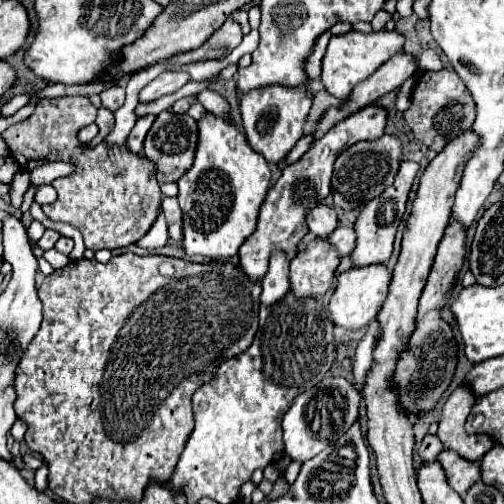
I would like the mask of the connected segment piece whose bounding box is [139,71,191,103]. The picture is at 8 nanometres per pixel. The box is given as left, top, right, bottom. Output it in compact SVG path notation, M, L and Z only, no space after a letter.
M163 71L157 79L153 79L147 87L141 89L139 93L139 101L141 103L149 103L149 101L155 101L163 95L169 95L169 93L175 93L177 89L181 89L187 81L189 81L189 73L185 71Z

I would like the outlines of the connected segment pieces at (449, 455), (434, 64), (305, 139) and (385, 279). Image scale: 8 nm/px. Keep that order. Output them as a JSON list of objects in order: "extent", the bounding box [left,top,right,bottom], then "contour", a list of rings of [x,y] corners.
[{"extent":[437,449,481,497],"contour":[[[449,449],[441,451],[439,457],[437,457],[437,461],[445,469],[451,487],[461,497],[469,491],[469,487],[473,483],[477,483],[481,479],[481,465],[479,465],[479,461],[467,461],[467,459],[463,459],[455,451],[449,451]]]},{"extent":[419,49,443,71],"contour":[[[425,49],[419,57],[419,69],[423,69],[423,71],[441,71],[443,63],[441,63],[439,55],[433,49]]]},{"extent":[287,135,313,163],"contour":[[[303,135],[301,139],[299,139],[299,143],[293,147],[293,151],[289,153],[289,159],[287,159],[287,163],[293,163],[293,161],[297,161],[309,147],[311,147],[311,143],[313,143],[313,135]]]},{"extent":[327,265,391,331],"contour":[[[385,265],[349,269],[343,275],[339,275],[335,293],[331,295],[331,301],[327,307],[335,327],[357,331],[357,329],[365,327],[367,323],[371,323],[377,317],[377,313],[379,313],[379,309],[387,297],[389,283],[391,283],[391,271],[387,271]]]}]

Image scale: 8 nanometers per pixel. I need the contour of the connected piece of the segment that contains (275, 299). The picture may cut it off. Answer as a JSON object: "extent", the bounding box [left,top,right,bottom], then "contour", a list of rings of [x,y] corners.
{"extent":[261,253,289,307],"contour":[[[273,253],[269,261],[269,271],[261,281],[261,305],[271,307],[279,303],[289,293],[289,261],[283,253]]]}

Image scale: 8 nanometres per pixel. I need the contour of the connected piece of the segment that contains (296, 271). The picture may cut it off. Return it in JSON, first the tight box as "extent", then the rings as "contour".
{"extent":[291,239,339,299],"contour":[[[315,239],[291,261],[291,291],[295,299],[315,299],[325,295],[335,279],[339,265],[337,253],[325,243]]]}

